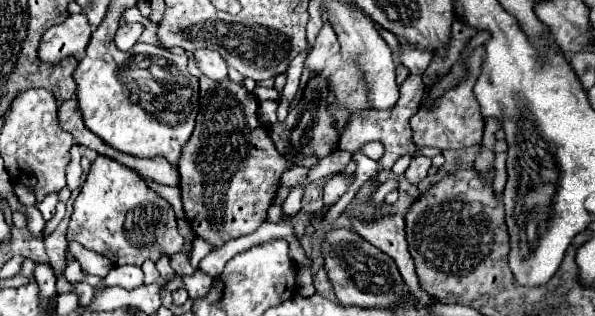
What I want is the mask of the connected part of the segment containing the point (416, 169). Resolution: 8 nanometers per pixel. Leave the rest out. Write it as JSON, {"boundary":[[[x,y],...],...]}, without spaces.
{"boundary":[[[414,157],[404,175],[406,175],[406,179],[408,179],[412,185],[418,185],[420,181],[426,179],[430,165],[432,165],[432,163],[430,163],[428,157]]]}

